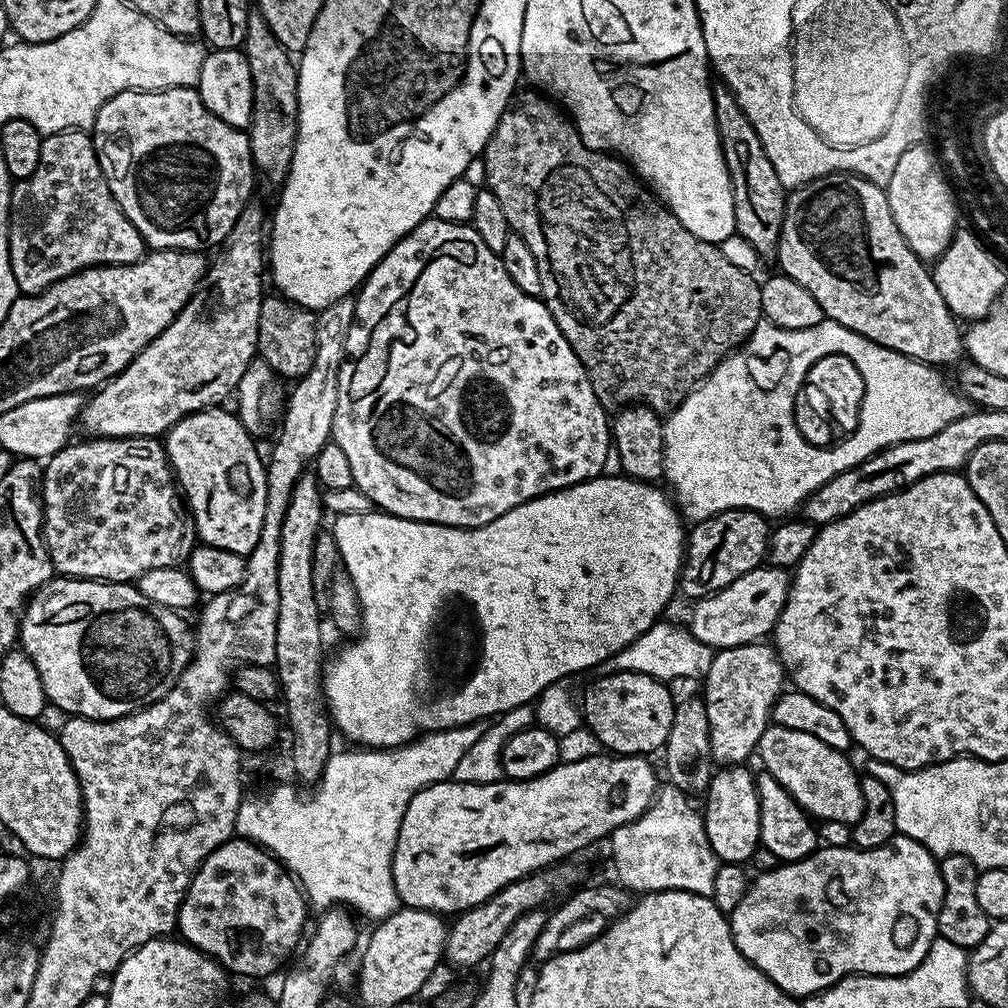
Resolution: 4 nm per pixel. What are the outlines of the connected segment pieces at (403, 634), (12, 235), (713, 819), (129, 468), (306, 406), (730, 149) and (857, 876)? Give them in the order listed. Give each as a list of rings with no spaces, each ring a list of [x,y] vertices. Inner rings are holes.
[[[601,474],[595,480],[587,480],[581,484],[575,484],[573,488],[564,488],[560,492],[550,492],[547,496],[538,496],[535,500],[527,500],[522,506],[518,506],[514,510],[502,514],[497,520],[481,528],[447,528],[444,524],[426,524],[422,520],[407,520],[401,516],[390,516],[387,512],[379,510],[370,511],[365,516],[362,514],[346,514],[345,516],[335,517],[334,523],[336,523],[336,528],[334,527],[334,535],[336,537],[336,545],[340,551],[343,567],[348,569],[350,578],[356,587],[362,613],[362,631],[359,633],[358,639],[355,642],[345,643],[340,648],[345,647],[341,650],[340,657],[332,665],[330,665],[331,663],[327,665],[326,671],[322,676],[322,695],[326,701],[326,711],[334,725],[335,731],[339,735],[341,732],[346,739],[353,740],[356,743],[353,745],[363,746],[365,749],[399,748],[409,742],[415,741],[417,739],[415,736],[419,732],[421,734],[441,732],[444,728],[459,728],[462,724],[483,722],[482,720],[486,719],[487,716],[496,716],[499,712],[508,712],[511,708],[522,707],[523,704],[529,703],[528,705],[531,705],[547,687],[567,681],[567,676],[572,676],[575,672],[584,672],[587,668],[599,669],[604,661],[611,658],[612,655],[618,654],[624,647],[630,646],[644,631],[650,630],[652,624],[655,624],[661,615],[659,612],[667,606],[668,599],[674,594],[677,595],[680,565],[684,559],[686,524],[675,503],[670,499],[669,493],[663,487],[661,487],[662,489],[656,488],[660,486],[647,480],[634,480],[632,477],[623,474],[615,474],[616,476],[608,475]],[[468,632],[480,632],[480,644],[484,644],[484,652],[480,652],[480,656],[476,656],[476,660],[472,660],[472,656],[468,656]],[[468,660],[472,660],[472,664],[476,664],[476,676],[472,676],[472,680],[468,680]]]
[[[87,131],[55,132],[44,136],[38,170],[34,170],[30,178],[13,183],[12,201],[8,207],[8,253],[10,270],[14,270],[14,282],[24,294],[42,292],[54,282],[83,268],[97,268],[103,264],[133,264],[146,255],[142,234],[118,206],[100,169],[96,147]]]
[[[724,766],[724,769],[717,771],[715,775],[712,776],[708,788],[706,791],[706,798],[708,801],[705,802],[704,808],[702,807],[703,824],[705,828],[705,836],[708,839],[708,845],[712,847],[714,854],[720,862],[727,862],[729,864],[739,864],[743,865],[748,862],[751,856],[754,854],[757,845],[760,844],[760,798],[758,795],[758,787],[756,788],[756,780],[751,776],[750,773],[744,769],[744,766]]]
[[[126,436],[123,438],[84,438],[81,444],[69,443],[61,452],[48,457],[43,465],[44,483],[42,499],[44,501],[44,541],[52,559],[53,569],[59,575],[71,576],[77,580],[106,580],[109,582],[134,582],[148,570],[159,567],[180,566],[192,555],[194,541],[197,539],[191,515],[182,499],[182,493],[173,477],[172,465],[168,463],[168,454],[159,439],[144,436]]]
[[[355,295],[344,296],[338,302],[319,309],[316,312],[316,353],[314,354],[314,366],[305,376],[291,385],[292,393],[288,396],[288,405],[284,408],[284,417],[280,420],[280,433],[276,436],[276,445],[272,453],[266,456],[266,471],[268,473],[268,485],[266,486],[266,509],[262,520],[262,531],[259,534],[258,545],[254,548],[247,561],[256,566],[262,566],[264,570],[272,568],[272,562],[277,562],[281,550],[282,518],[286,514],[286,506],[290,504],[290,494],[294,492],[294,486],[300,477],[305,475],[304,468],[315,461],[316,455],[332,440],[332,427],[334,426],[334,406],[338,406],[338,374],[344,361],[344,343],[346,334],[350,334],[350,326],[354,322],[354,310],[356,309]]]
[[[716,86],[712,89],[712,97],[722,154],[732,179],[735,235],[741,236],[758,255],[775,257],[784,221],[786,190],[782,182],[778,182],[778,173],[774,166],[770,166],[770,158],[766,158],[766,150],[762,150],[758,134],[754,126],[750,126],[750,118],[746,118],[742,106],[738,106],[732,91],[726,86]]]
[[[897,834],[881,848],[857,848],[855,846],[829,848],[820,846],[806,858],[781,863],[776,869],[759,873],[755,879],[749,883],[745,890],[745,896],[730,913],[732,937],[744,957],[758,970],[767,974],[782,991],[787,992],[793,998],[813,996],[816,992],[822,992],[832,984],[837,984],[845,976],[906,976],[910,970],[914,970],[920,965],[922,958],[926,958],[932,943],[938,939],[936,923],[944,897],[940,865],[937,857],[926,851],[917,840],[912,840],[909,836]],[[790,940],[792,940],[792,948],[780,948],[780,944],[786,944]]]

